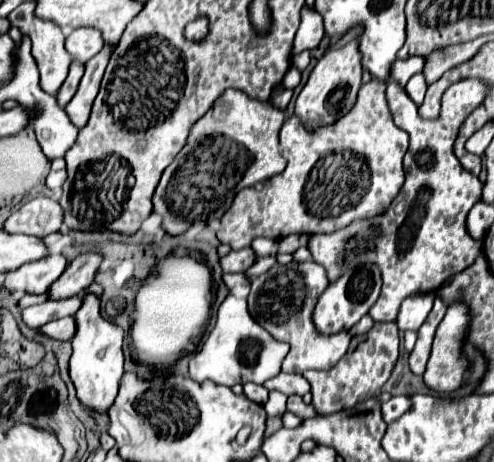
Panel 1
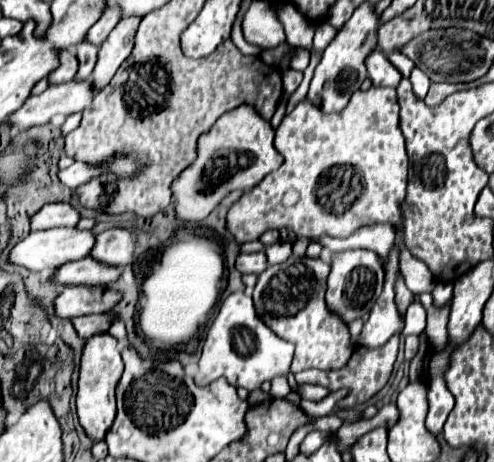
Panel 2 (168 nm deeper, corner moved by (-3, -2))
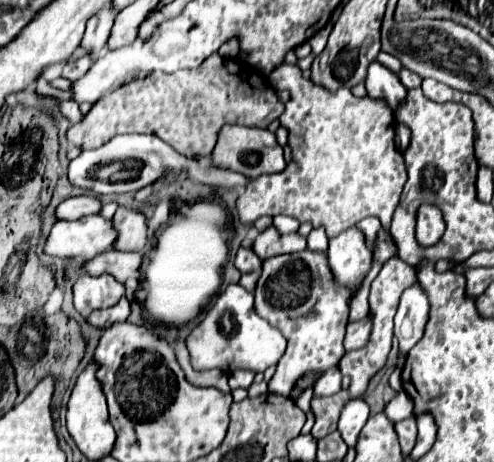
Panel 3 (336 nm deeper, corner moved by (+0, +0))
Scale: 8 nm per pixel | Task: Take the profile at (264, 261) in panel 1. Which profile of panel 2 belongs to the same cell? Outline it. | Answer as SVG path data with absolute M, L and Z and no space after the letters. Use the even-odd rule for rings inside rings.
M281 241L281 243L275 243L275 245L267 247L265 253L267 253L267 261L269 261L269 265L283 263L283 261L291 255L291 247L293 247L293 245L291 245L289 241Z

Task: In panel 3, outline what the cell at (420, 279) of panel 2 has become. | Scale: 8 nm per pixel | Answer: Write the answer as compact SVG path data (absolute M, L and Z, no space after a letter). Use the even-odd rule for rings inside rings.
M288 63L280 65L280 69L276 69L268 81L272 81L274 89L290 91L290 101L286 103L280 123L290 133L288 145L292 149L292 163L284 169L284 173L264 175L246 185L244 195L240 195L236 203L240 221L254 223L262 215L290 215L300 223L310 221L314 227L324 227L330 239L368 215L378 217L382 225L390 229L394 209L406 183L406 169L404 159L394 145L394 113L388 113L388 105L380 105L380 101L372 101L370 97L358 99L346 87L332 93L320 85L314 85L312 81L306 81L302 71Z

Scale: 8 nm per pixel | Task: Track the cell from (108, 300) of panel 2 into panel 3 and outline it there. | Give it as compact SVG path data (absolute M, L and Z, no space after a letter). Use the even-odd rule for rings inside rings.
M104 273L100 277L82 275L74 283L74 307L88 317L92 311L102 307L112 307L124 295L124 285L112 275Z

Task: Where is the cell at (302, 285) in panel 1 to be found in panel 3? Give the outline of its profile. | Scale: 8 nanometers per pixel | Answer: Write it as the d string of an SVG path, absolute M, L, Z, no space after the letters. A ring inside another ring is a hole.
M304 249L292 255L278 255L262 265L262 275L254 291L254 307L260 317L278 327L288 345L276 365L274 377L268 381L268 391L290 395L298 377L310 371L328 371L344 357L344 333L348 325L348 303L352 289L338 285L328 265L326 253Z

